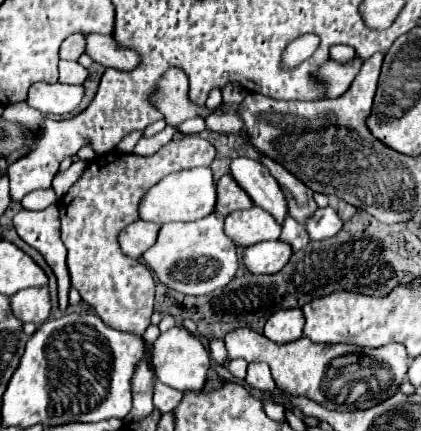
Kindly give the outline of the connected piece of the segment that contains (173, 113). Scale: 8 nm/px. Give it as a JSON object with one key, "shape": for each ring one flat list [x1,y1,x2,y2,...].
{"shape":[[168,68,164,76,156,82,156,88,150,96,156,110,164,114,166,124,176,126,182,124,188,118,208,118,218,108,208,108,206,104,196,104,188,96,188,76,182,72,182,68]]}

